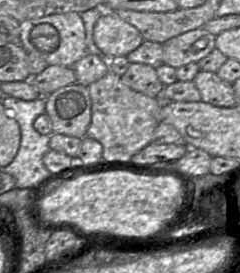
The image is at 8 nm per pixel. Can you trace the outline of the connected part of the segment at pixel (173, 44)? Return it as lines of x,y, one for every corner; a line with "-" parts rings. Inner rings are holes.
202,28
173,37
162,44
163,64
177,69
189,63
197,63
215,49
215,39
214,34
-
201,38
207,38
207,44
199,50
195,42

